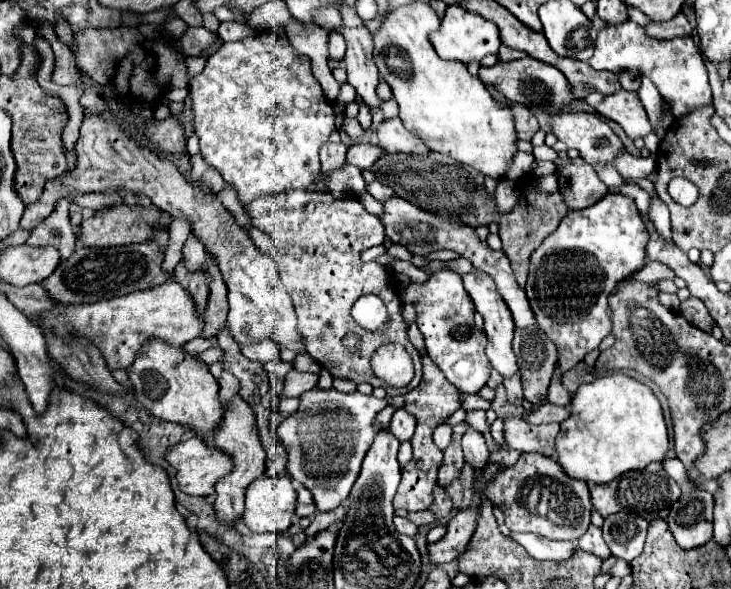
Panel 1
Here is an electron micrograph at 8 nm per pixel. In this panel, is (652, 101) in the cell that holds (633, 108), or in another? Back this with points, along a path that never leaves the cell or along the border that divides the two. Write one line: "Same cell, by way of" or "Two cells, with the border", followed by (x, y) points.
Two cells, with the border (637, 92), (638, 97), (641, 99), (641, 102), (643, 103), (643, 106), (647, 110), (650, 123), (653, 126), (653, 132)

